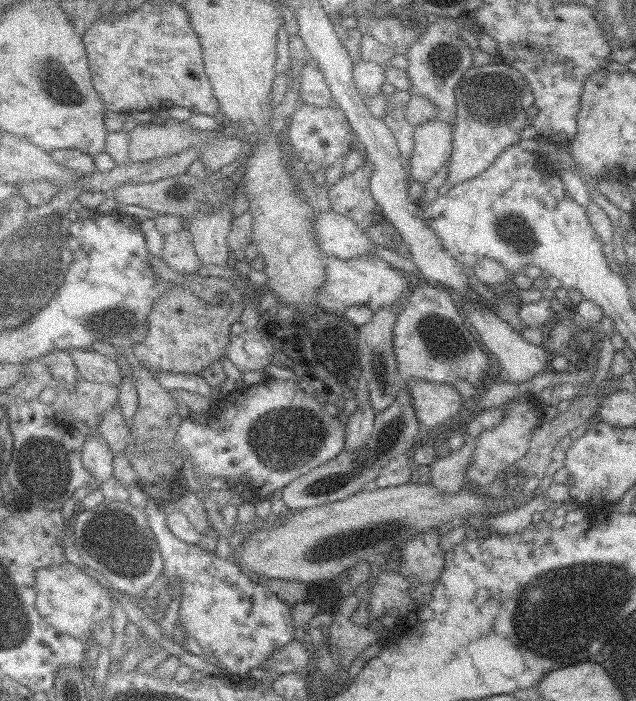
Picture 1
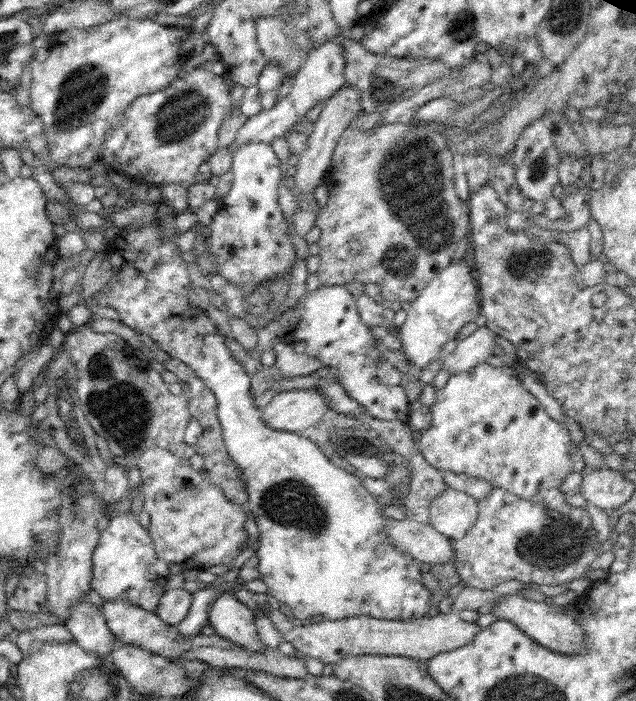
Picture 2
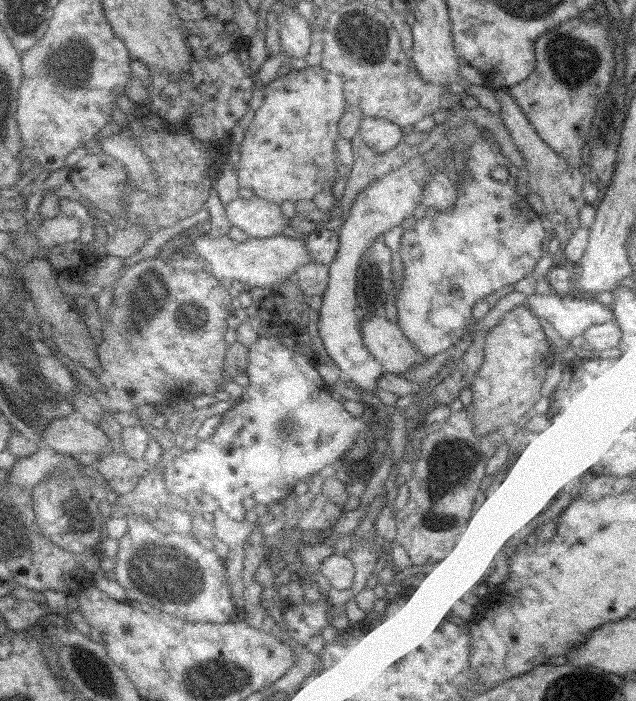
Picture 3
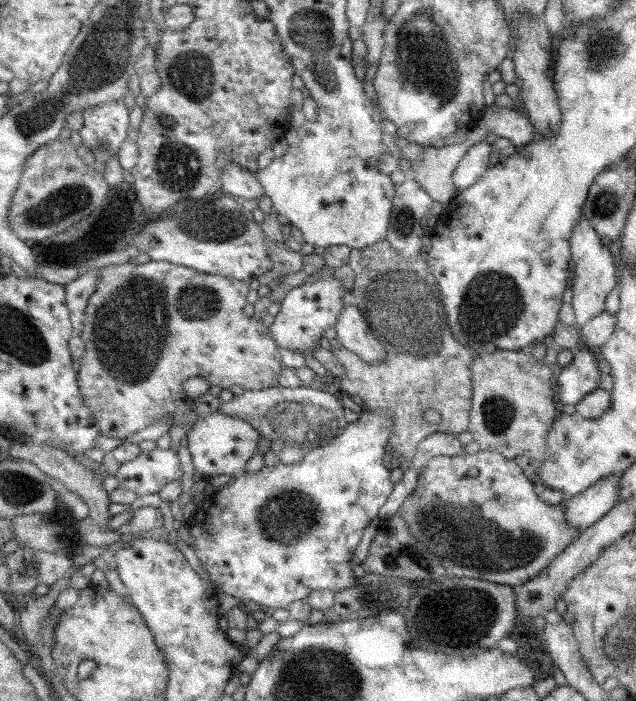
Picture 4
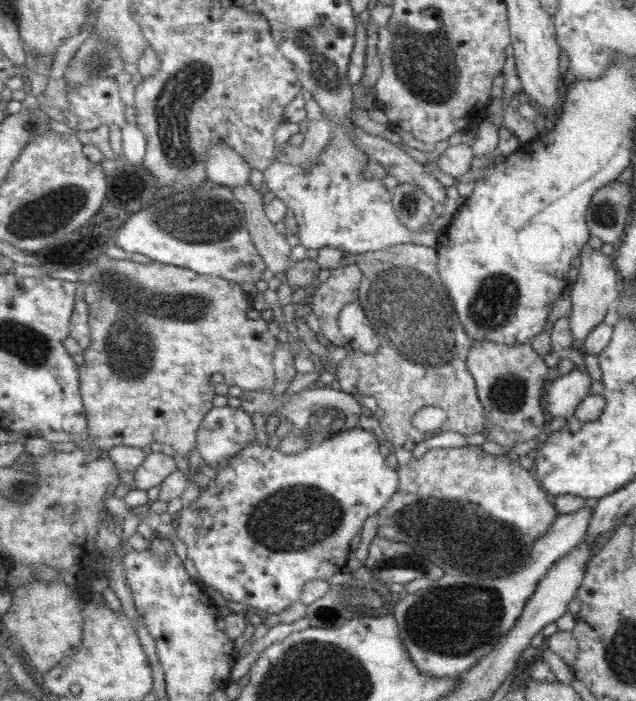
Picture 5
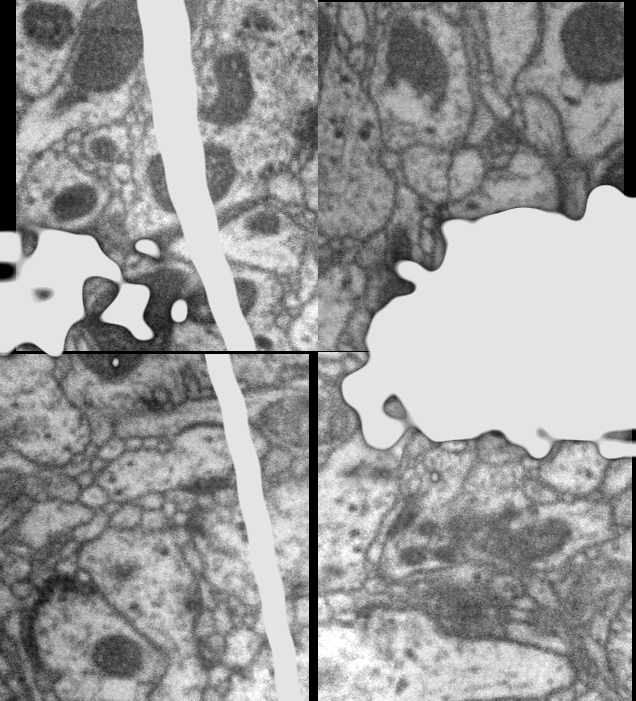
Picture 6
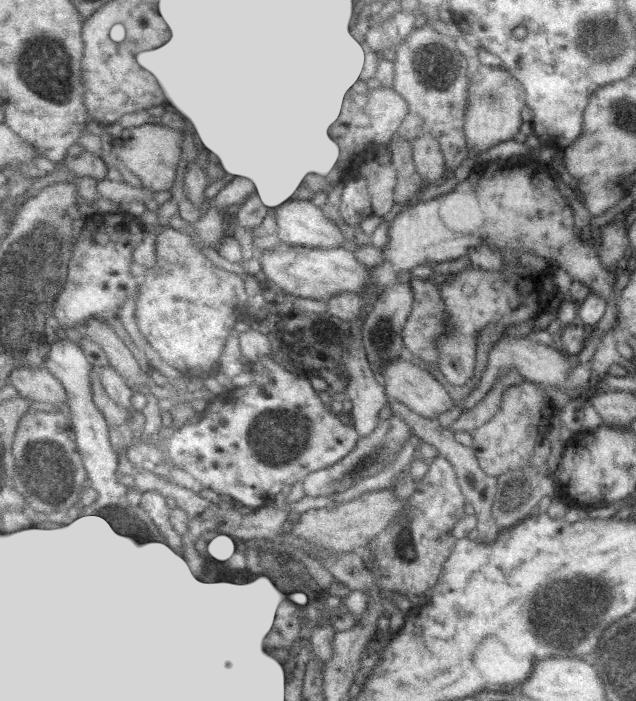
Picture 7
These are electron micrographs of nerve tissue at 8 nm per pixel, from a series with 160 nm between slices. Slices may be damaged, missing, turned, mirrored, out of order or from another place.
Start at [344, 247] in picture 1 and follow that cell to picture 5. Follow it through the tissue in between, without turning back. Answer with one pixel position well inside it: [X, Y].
[227, 168]

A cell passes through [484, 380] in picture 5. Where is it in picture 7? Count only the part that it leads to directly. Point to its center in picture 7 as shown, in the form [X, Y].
[505, 443]

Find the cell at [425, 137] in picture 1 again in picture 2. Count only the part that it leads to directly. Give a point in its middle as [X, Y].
[452, 514]

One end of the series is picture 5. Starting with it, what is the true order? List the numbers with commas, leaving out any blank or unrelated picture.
5, 4, 6, 2, 3, 7, 1

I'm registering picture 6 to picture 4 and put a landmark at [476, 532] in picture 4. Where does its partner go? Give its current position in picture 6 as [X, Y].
[489, 529]

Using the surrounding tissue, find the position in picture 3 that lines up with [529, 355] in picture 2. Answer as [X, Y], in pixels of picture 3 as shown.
[215, 159]

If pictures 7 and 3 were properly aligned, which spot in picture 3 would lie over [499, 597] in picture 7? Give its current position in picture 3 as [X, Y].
[555, 573]

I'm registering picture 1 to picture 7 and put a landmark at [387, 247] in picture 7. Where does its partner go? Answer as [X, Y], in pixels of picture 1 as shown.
[387, 247]

